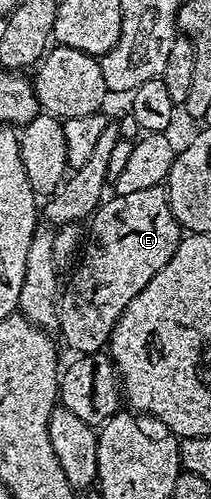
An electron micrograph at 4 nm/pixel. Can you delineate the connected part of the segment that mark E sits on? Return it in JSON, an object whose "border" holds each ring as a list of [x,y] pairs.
{"border":[[[148,187],[148,191],[103,200],[89,225],[90,238],[85,238],[84,252],[80,257],[82,266],[75,271],[70,286],[67,289],[65,286],[58,310],[60,334],[66,340],[67,347],[75,349],[73,352],[78,355],[98,355],[107,348],[112,331],[128,303],[132,303],[132,299],[136,299],[136,295],[140,295],[140,291],[144,291],[150,280],[166,266],[168,259],[172,259],[184,236],[184,230],[172,215],[170,200],[162,187]]]}

